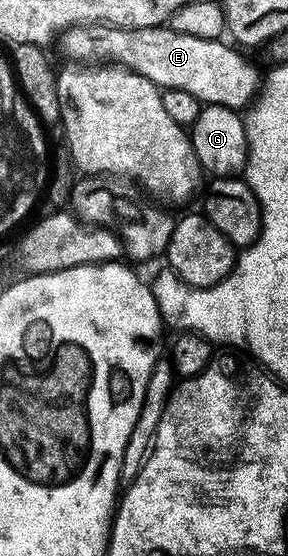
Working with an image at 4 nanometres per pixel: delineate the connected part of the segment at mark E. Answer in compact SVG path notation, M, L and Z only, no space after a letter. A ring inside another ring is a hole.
M74 25L63 34L65 49L73 57L95 59L98 62L118 63L133 73L143 75L151 84L161 89L178 89L191 91L205 105L222 105L228 109L244 110L250 104L249 100L256 98L257 69L245 57L236 53L238 50L232 44L224 45L224 40L195 39L195 35L179 35L174 29L158 27L155 29L120 29L114 25Z

